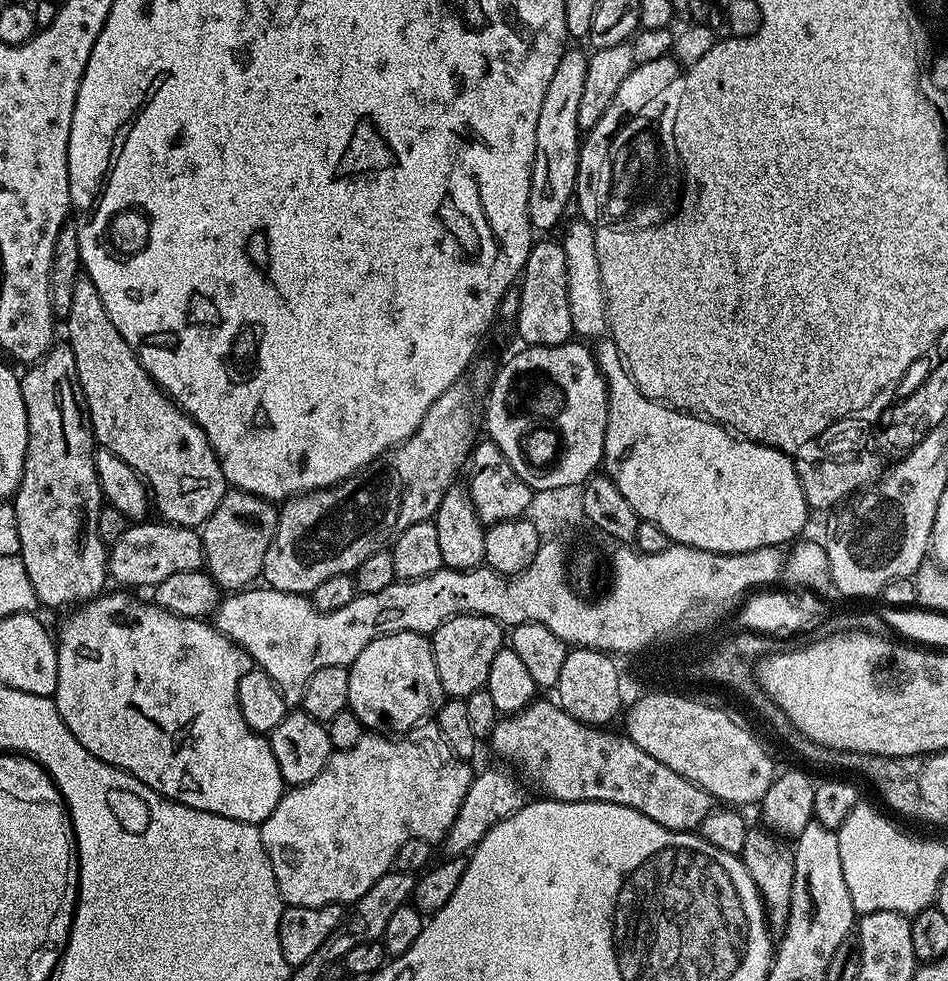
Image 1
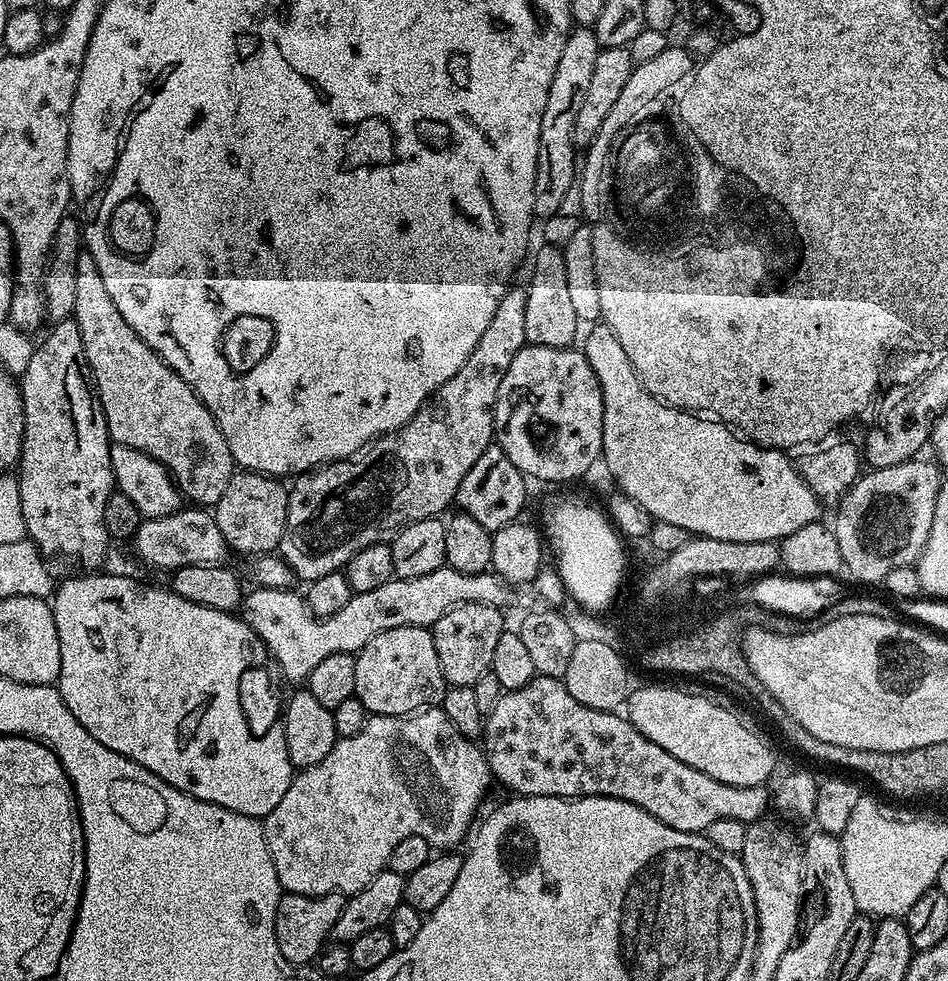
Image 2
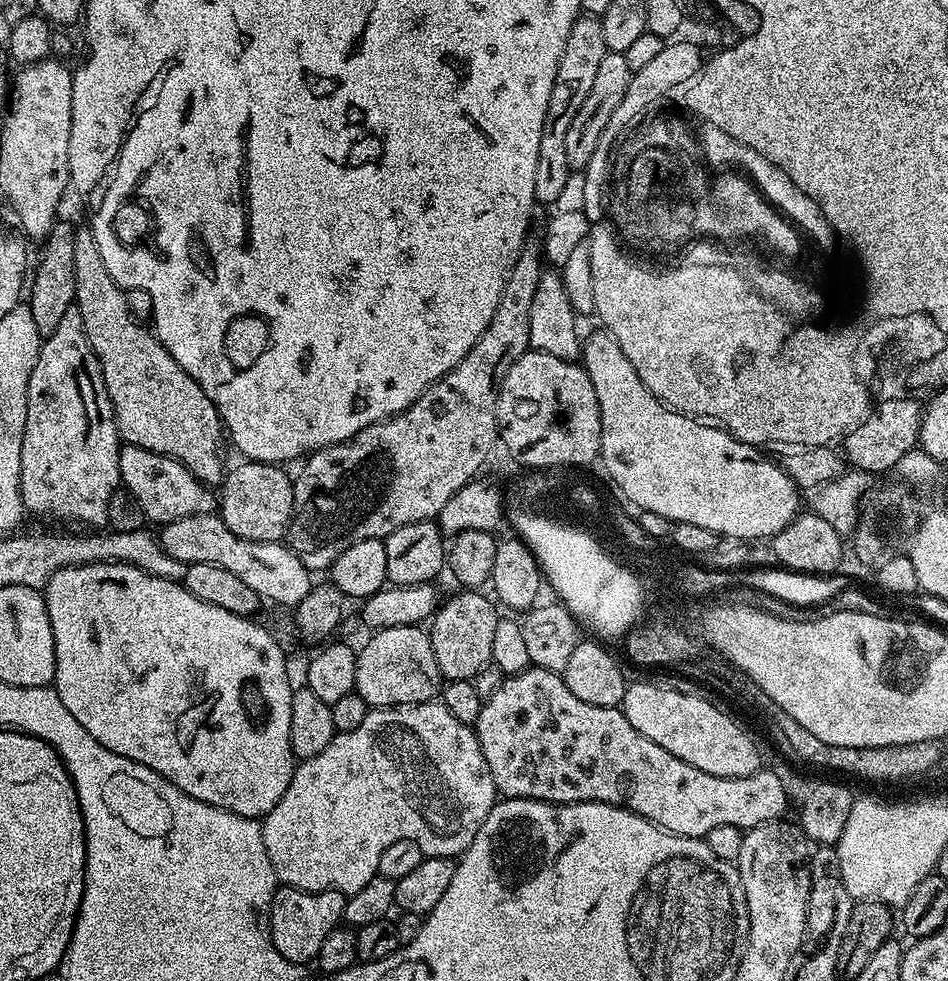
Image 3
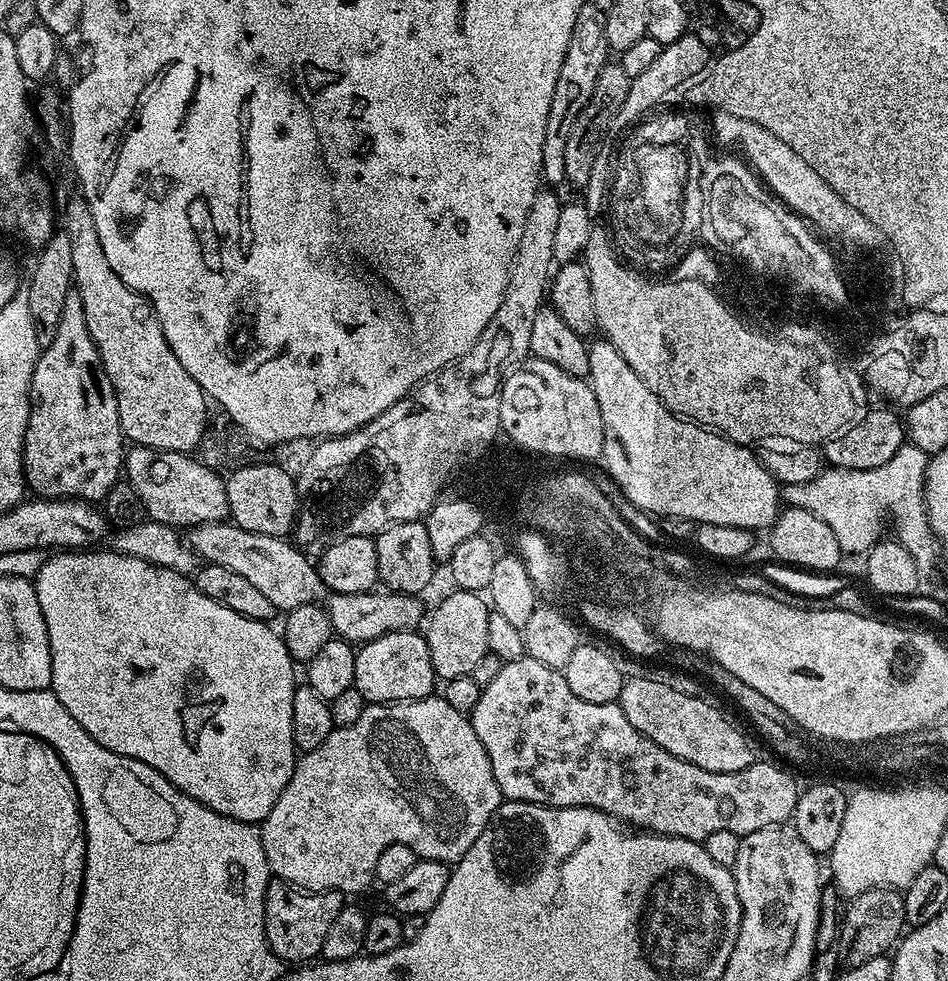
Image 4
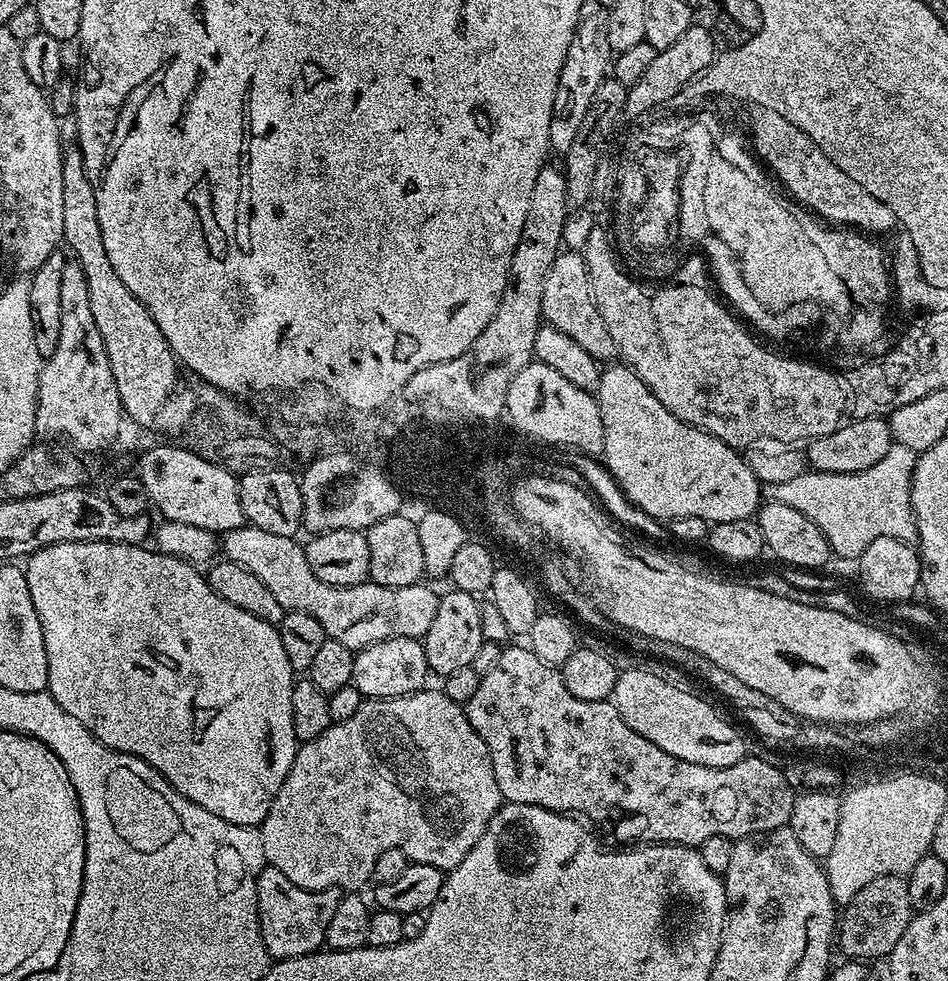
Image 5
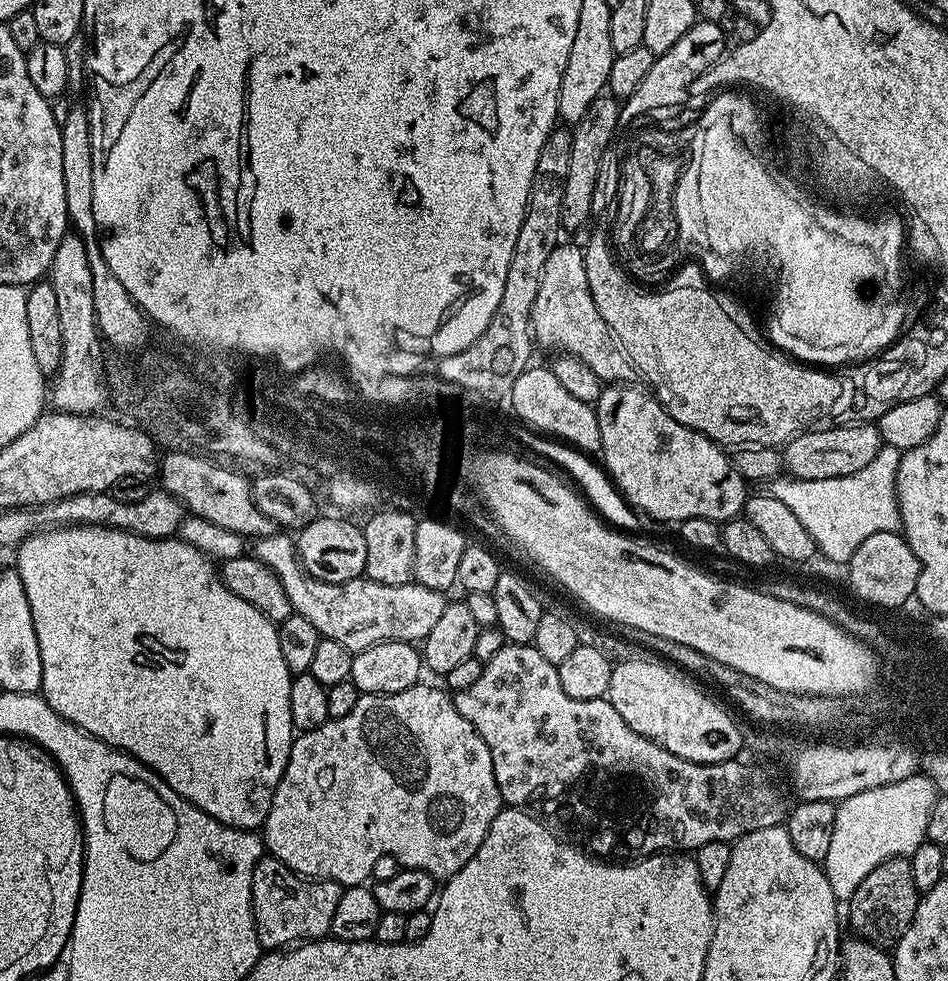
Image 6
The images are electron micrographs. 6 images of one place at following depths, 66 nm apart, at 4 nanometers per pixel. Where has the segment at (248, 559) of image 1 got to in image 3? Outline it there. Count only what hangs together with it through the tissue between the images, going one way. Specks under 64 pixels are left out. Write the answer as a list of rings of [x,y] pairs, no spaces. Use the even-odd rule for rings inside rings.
[[[257,460],[240,462],[237,468],[229,467],[218,488],[218,515],[238,534],[238,538],[246,538],[250,542],[280,542],[287,537],[288,526],[292,523],[294,510],[294,483],[291,475],[284,473],[285,469],[278,464],[263,464]]]

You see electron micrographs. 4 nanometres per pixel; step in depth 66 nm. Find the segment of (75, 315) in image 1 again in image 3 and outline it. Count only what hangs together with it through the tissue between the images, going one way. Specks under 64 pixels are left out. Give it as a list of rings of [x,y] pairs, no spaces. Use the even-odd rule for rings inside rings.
[[[82,226],[76,228],[74,234],[74,286],[76,290],[75,308],[82,314],[82,326],[86,330],[86,338],[94,350],[94,354],[100,363],[102,378],[106,382],[106,394],[112,403],[112,409],[116,415],[116,433],[119,434],[124,444],[142,446],[154,454],[162,454],[182,462],[186,470],[194,474],[202,483],[216,486],[223,481],[226,475],[226,463],[220,457],[220,432],[222,436],[222,421],[220,409],[198,386],[178,362],[162,346],[162,342],[156,337],[151,327],[142,325],[136,321],[132,313],[132,304],[128,301],[129,293],[110,278],[110,270],[102,262],[102,253],[98,250],[98,242],[94,242],[94,234],[91,227]]]

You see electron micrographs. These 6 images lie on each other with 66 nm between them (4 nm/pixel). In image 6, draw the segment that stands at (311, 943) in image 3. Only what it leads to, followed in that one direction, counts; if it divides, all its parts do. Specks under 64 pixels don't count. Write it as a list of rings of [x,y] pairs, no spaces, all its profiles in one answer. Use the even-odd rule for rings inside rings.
[[[265,855],[254,866],[252,909],[261,949],[284,950],[301,942],[325,939],[332,931],[341,885],[332,880],[309,880]]]

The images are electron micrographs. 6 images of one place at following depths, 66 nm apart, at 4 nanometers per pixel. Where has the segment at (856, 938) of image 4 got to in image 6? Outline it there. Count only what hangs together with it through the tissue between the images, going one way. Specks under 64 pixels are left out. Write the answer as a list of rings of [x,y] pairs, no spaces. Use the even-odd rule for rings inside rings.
[[[897,858],[874,866],[874,870],[870,870],[866,878],[862,878],[858,890],[854,890],[851,900],[846,904],[848,920],[856,931],[853,933],[859,939],[867,940],[869,944],[895,945],[902,938],[902,934],[906,934],[906,926],[910,926],[914,918],[914,910],[920,898],[921,893],[914,882],[911,859]]]

